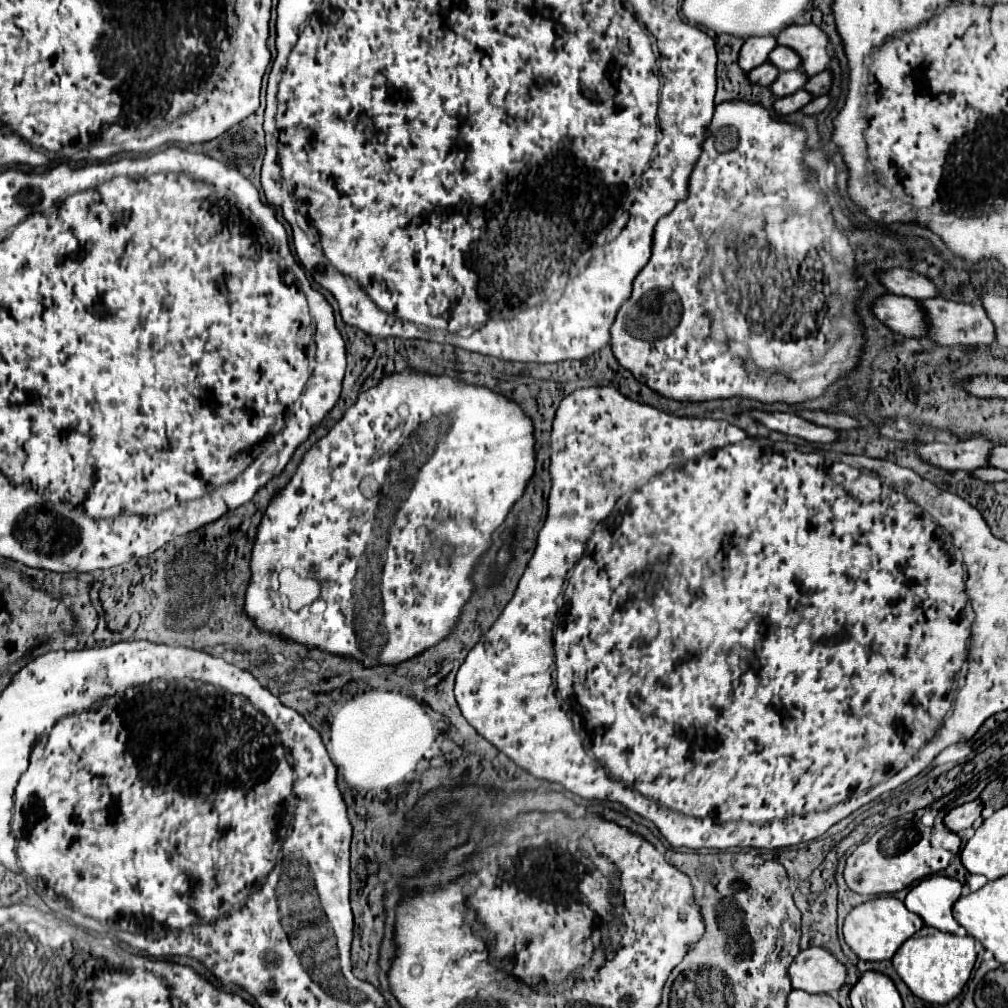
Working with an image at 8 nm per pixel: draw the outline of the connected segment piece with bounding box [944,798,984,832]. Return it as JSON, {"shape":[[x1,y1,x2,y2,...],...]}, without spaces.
{"shape":[[974,800,974,802,966,802,962,806,956,806,954,810,950,810,944,818,944,824,952,830,952,832,960,832,960,830,966,830,974,824,976,818,980,818,982,814,982,800]]}

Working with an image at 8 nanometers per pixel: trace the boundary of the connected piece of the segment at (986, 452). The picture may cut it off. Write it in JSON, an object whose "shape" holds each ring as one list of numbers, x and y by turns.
{"shape":[[970,438,960,442,924,444,924,446,918,446,918,452,922,454,922,458,932,462,934,466,940,466,948,472,954,472,954,470,974,472,978,468,990,466,990,456,994,446,998,444,992,440]]}

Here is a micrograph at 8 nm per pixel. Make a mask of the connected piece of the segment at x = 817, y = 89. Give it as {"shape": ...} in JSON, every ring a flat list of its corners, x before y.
{"shape":[[824,70,824,72,816,74,816,76,812,76,812,78,806,82,804,88,806,88,808,92,812,92,814,96,822,96,822,94,828,94,830,86,832,86,832,72,830,72,830,70]]}

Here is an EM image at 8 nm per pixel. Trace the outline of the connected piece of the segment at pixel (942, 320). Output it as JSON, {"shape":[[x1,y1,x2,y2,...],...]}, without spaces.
{"shape":[[934,298,920,302,928,316,930,316,930,340,934,340,940,346,992,346,996,342,996,332,994,324,990,322,986,310,982,306,972,306,972,304,960,304,952,302,946,298]]}

